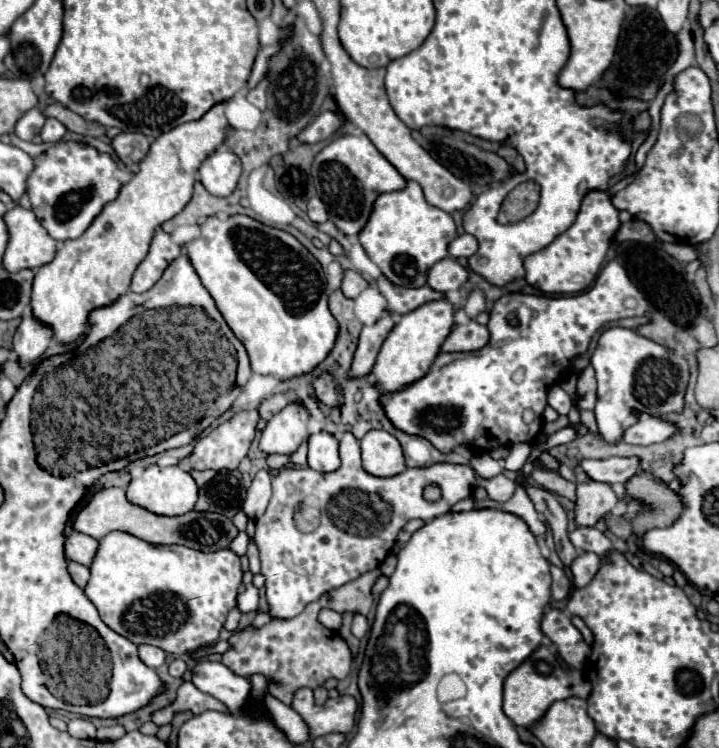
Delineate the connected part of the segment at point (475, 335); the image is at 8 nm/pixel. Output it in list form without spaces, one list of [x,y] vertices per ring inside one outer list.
[[[470,320],[466,326],[454,326],[446,342],[442,344],[442,352],[474,352],[488,344],[490,332],[486,326]]]

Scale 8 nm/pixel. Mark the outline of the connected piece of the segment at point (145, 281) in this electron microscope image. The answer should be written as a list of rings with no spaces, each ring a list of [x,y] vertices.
[[[158,228],[154,238],[152,238],[148,256],[140,262],[140,266],[136,268],[136,272],[132,276],[130,290],[132,292],[146,292],[146,290],[150,290],[160,280],[160,276],[164,274],[168,264],[172,260],[176,260],[182,252],[184,252],[182,246],[174,244],[170,240],[170,236],[162,228]]]

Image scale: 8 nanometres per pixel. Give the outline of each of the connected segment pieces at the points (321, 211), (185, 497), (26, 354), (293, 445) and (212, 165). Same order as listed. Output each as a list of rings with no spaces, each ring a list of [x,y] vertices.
[[[314,196],[314,198],[308,202],[308,218],[310,218],[312,222],[316,222],[316,224],[328,220],[328,212],[326,212],[326,208],[324,208],[324,204],[322,204],[322,200],[320,200],[318,196]]]
[[[150,466],[144,470],[144,474],[136,480],[132,480],[128,484],[126,490],[126,498],[136,504],[142,506],[154,514],[164,514],[164,516],[182,516],[186,512],[190,512],[198,500],[199,487],[196,486],[194,478],[184,472],[178,466]]]
[[[32,312],[22,316],[22,322],[14,334],[14,352],[22,366],[40,360],[52,340],[52,328],[40,322]]]
[[[292,402],[276,412],[260,436],[260,450],[266,454],[292,454],[308,438],[308,410]]]
[[[216,150],[200,166],[200,182],[212,196],[230,196],[238,184],[242,166],[240,158],[232,152]]]

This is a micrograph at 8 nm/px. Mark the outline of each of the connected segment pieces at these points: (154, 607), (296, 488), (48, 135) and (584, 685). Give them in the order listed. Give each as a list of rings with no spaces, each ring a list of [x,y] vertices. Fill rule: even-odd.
[[[110,532],[106,534],[102,540],[100,540],[100,548],[90,564],[90,580],[88,580],[88,586],[84,588],[86,596],[92,600],[92,604],[98,608],[100,612],[100,618],[104,620],[104,624],[108,624],[114,632],[118,632],[120,636],[128,638],[130,642],[134,644],[150,644],[150,646],[158,646],[162,648],[166,654],[186,654],[186,652],[192,652],[200,646],[206,646],[206,644],[212,644],[218,640],[218,634],[220,630],[224,628],[224,622],[226,622],[226,614],[236,606],[236,596],[238,596],[238,586],[242,582],[242,568],[240,568],[240,558],[232,552],[232,550],[220,550],[220,552],[210,552],[210,554],[204,554],[200,550],[192,550],[192,548],[186,548],[186,546],[154,546],[154,544],[148,544],[132,534],[126,534],[126,532]]]
[[[344,432],[340,438],[340,458],[342,458],[342,464],[334,472],[316,472],[312,468],[282,468],[272,478],[274,492],[272,492],[266,512],[256,520],[256,534],[254,534],[254,542],[260,550],[262,574],[266,576],[266,600],[270,604],[272,618],[294,618],[304,610],[306,604],[318,600],[324,592],[338,588],[350,580],[356,580],[364,572],[370,572],[388,556],[388,552],[396,544],[398,532],[404,528],[408,520],[420,518],[424,522],[430,522],[432,518],[450,512],[450,508],[456,502],[464,500],[474,490],[476,474],[470,466],[462,466],[462,464],[434,464],[428,468],[406,468],[402,474],[396,474],[390,478],[372,476],[362,468],[360,442],[350,432]],[[430,482],[442,488],[442,498],[434,504],[422,498],[422,488]],[[308,496],[316,496],[320,500],[322,520],[314,532],[304,534],[294,526],[292,512],[294,512],[294,506],[306,500]],[[322,538],[326,538],[328,542],[324,544]]]
[[[52,118],[46,120],[46,124],[44,124],[42,132],[40,132],[40,136],[42,136],[42,140],[44,140],[46,144],[56,144],[56,142],[60,142],[60,140],[64,138],[64,134],[66,134],[66,128],[64,128],[58,120],[52,120]]]
[[[540,646],[504,680],[504,714],[514,724],[528,728],[544,716],[544,712],[554,700],[562,700],[568,696],[588,698],[590,692],[592,692],[592,686],[582,672],[568,670],[568,668],[564,670],[560,658],[554,652],[550,652],[550,648]]]

